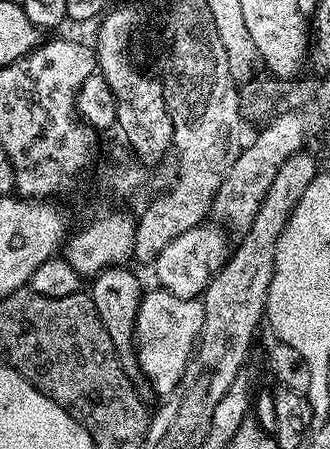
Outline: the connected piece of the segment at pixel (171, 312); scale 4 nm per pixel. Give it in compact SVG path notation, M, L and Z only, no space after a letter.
M146 291L141 297L133 339L137 368L145 371L150 386L158 392L158 397L164 398L172 394L175 386L179 386L194 354L197 341L201 338L205 305L200 299L175 298L175 294L170 292L156 291Z

